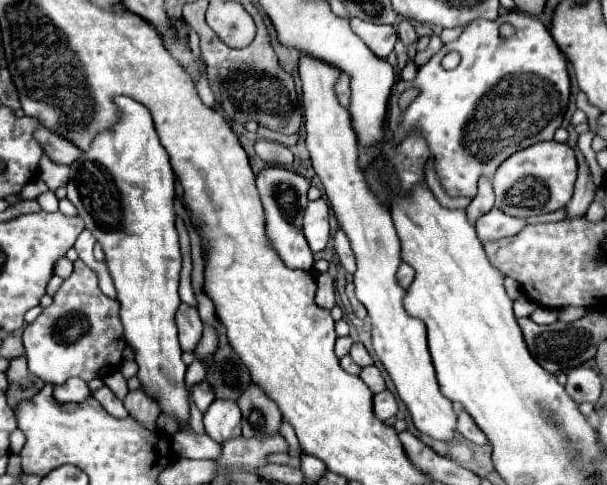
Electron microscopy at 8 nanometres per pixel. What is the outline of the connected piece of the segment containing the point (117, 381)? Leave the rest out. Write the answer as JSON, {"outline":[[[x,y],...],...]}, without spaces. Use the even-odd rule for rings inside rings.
{"outline":[[[114,372],[114,374],[106,376],[106,378],[104,378],[104,384],[106,384],[106,386],[108,386],[120,400],[126,398],[128,386],[126,386],[126,378],[124,378],[120,372]]]}

